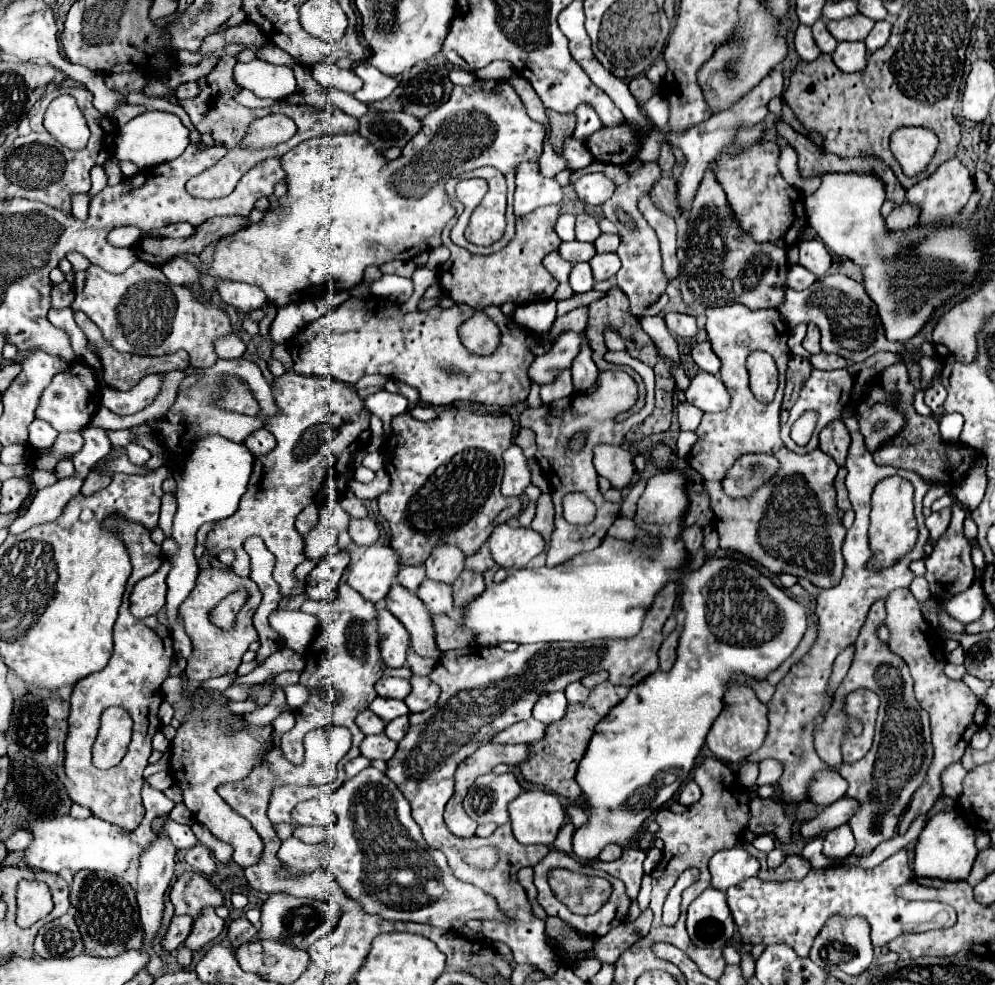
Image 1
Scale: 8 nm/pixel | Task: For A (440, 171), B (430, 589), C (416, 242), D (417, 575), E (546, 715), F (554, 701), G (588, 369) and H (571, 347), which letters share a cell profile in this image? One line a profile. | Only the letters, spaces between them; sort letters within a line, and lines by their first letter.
A C
B
D
E F
G
H

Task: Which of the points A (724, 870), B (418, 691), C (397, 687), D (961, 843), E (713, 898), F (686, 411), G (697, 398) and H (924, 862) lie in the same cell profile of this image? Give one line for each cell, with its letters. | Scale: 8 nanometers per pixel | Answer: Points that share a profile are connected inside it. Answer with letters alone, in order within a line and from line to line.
A
B
C
D H
E
F
G

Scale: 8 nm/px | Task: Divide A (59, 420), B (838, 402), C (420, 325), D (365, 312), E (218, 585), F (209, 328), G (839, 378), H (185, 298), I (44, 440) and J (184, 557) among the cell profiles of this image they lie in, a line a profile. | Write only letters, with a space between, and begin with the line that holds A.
A
B G
C D
E
F H
I
J

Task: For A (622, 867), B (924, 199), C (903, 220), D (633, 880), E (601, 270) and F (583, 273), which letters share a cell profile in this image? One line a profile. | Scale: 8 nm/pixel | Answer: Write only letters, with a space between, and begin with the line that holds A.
A D
B
C
E
F

